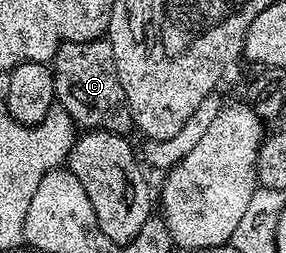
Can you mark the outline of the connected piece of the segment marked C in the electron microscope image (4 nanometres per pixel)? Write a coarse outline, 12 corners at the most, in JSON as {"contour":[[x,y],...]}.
{"contour":[[107,38],[61,43],[50,66],[77,128],[127,136]]}

